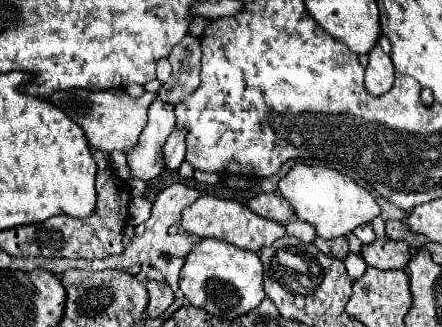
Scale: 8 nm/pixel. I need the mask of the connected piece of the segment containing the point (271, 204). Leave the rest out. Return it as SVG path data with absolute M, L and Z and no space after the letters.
M275 192L257 194L255 198L251 198L247 202L247 208L251 212L263 216L263 218L269 218L269 220L275 220L275 222L281 222L281 224L285 224L293 214L293 210L289 210L289 202Z

